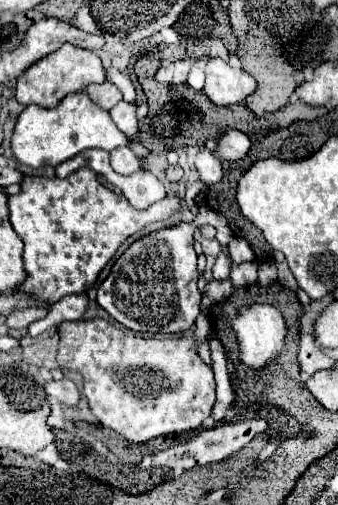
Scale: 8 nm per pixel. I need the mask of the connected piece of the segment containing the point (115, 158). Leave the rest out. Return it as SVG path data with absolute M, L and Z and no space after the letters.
M120 146L120 148L110 150L110 164L116 172L120 172L124 176L140 170L140 160L128 146Z

